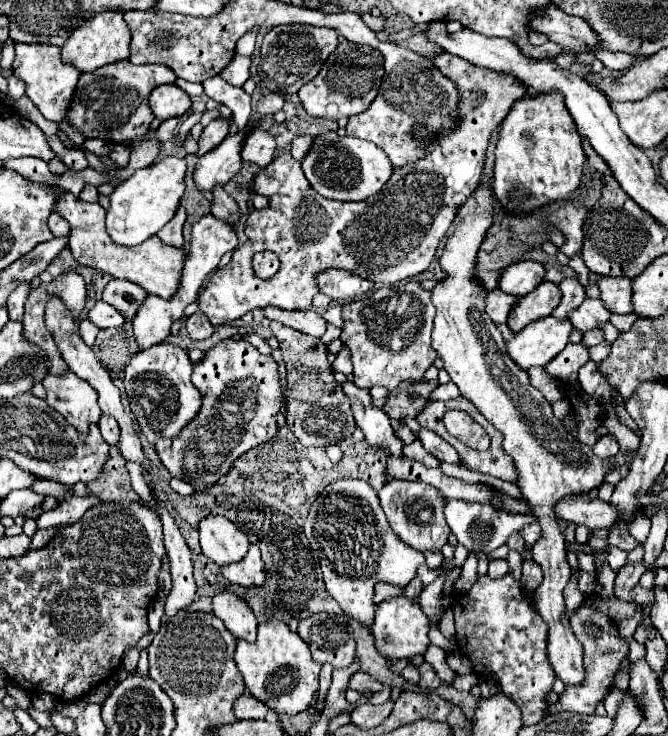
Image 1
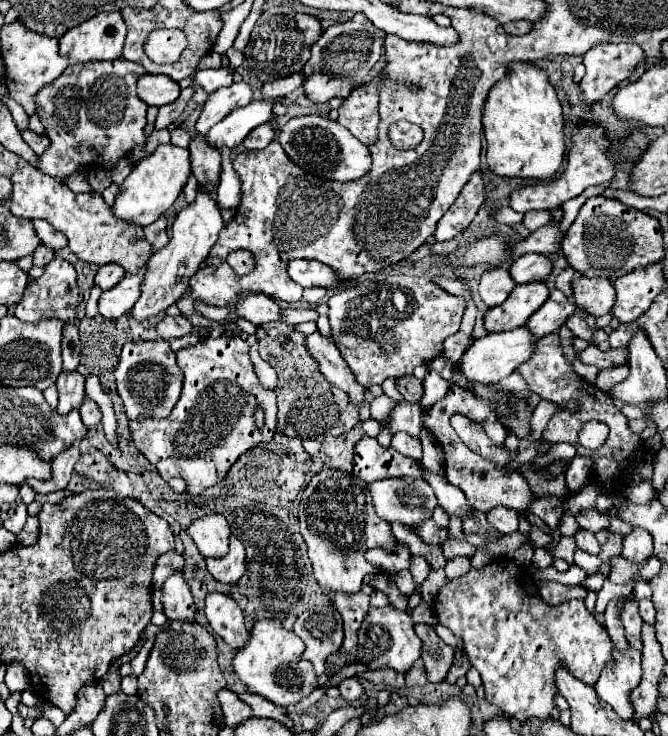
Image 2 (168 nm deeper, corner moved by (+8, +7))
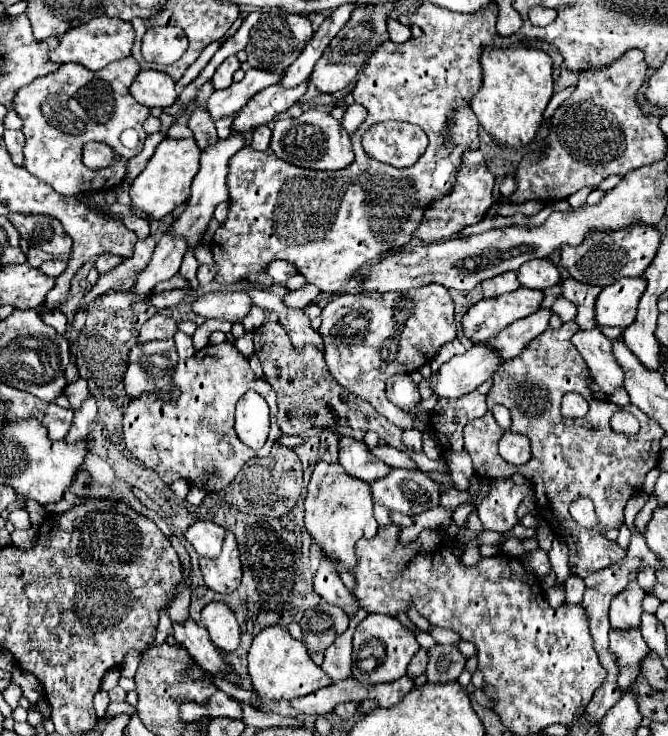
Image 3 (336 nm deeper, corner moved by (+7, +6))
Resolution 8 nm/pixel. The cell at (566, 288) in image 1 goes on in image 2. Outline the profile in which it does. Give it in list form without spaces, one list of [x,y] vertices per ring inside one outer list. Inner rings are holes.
[[[551,289],[549,299],[529,317],[525,323],[537,337],[545,337],[553,331],[559,331],[559,327],[565,323],[565,319],[575,311],[575,303],[571,303],[563,291]]]

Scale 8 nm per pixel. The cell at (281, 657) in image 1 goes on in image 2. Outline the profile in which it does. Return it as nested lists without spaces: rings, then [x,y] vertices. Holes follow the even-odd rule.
[[[261,619],[253,625],[251,637],[245,643],[245,647],[235,651],[233,671],[237,673],[241,683],[247,685],[249,691],[273,701],[275,705],[279,707],[297,705],[315,687],[319,687],[313,663],[301,659],[303,651],[305,643],[293,631],[283,629],[283,625],[277,619]]]

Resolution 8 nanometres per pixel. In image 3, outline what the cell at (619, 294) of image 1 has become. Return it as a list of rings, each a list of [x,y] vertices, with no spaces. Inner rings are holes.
[[[566,278],[562,282],[562,296],[578,308],[574,322],[580,326],[580,330],[590,330],[590,328],[596,326],[596,322],[594,322],[594,302],[596,302],[600,292],[602,292],[602,288],[576,282],[574,278]]]

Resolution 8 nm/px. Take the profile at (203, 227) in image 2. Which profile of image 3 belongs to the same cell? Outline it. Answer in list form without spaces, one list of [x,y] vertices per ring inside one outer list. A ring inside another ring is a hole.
[[[232,132],[226,140],[216,140],[214,146],[208,146],[202,156],[200,156],[200,170],[192,180],[192,194],[188,200],[186,210],[180,214],[180,218],[172,224],[172,232],[176,236],[184,236],[188,246],[198,246],[202,240],[202,234],[210,222],[210,218],[214,216],[214,208],[222,202],[228,200],[228,188],[226,188],[226,176],[228,176],[228,160],[232,154],[236,154],[240,148],[244,148],[246,140],[244,134]]]

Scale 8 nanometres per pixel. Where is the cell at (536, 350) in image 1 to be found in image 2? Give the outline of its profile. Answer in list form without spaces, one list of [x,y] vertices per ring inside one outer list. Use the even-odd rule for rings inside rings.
[[[521,325],[521,329],[511,329],[505,333],[489,333],[481,339],[475,339],[471,347],[465,351],[465,355],[461,357],[461,371],[465,373],[467,379],[477,381],[477,383],[501,381],[503,377],[511,375],[517,369],[517,365],[525,363],[533,355],[537,341],[539,339],[533,337],[533,333],[529,333],[525,325]]]

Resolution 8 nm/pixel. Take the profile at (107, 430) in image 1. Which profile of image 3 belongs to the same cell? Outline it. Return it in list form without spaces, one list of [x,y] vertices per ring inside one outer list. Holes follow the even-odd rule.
[[[82,378],[76,380],[76,382],[70,382],[70,384],[66,386],[64,394],[66,394],[66,398],[68,398],[68,402],[70,402],[72,408],[80,408],[80,402],[84,402],[84,400],[90,396],[88,386],[86,386],[86,382],[84,382]]]

